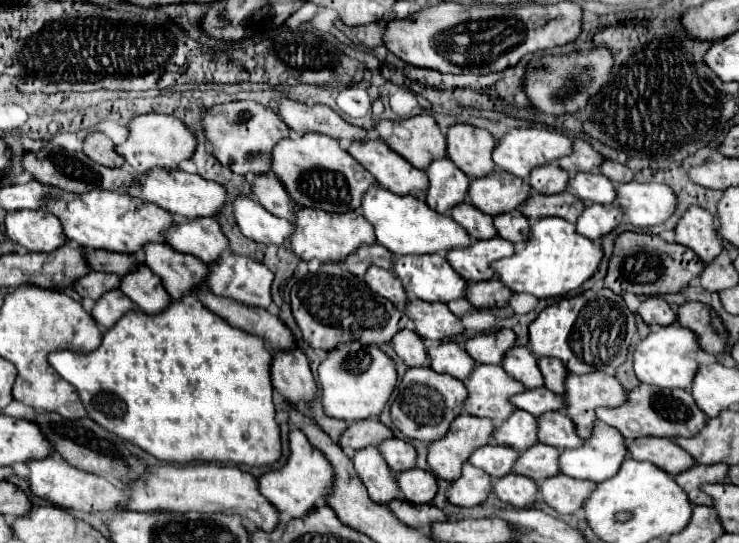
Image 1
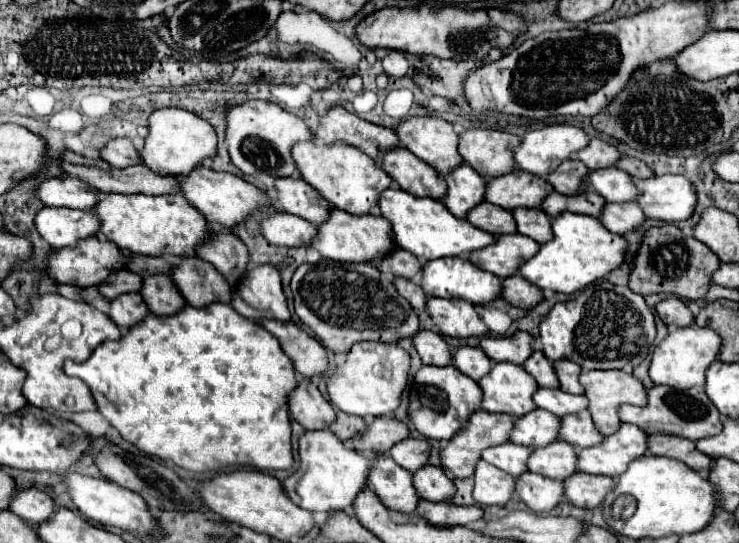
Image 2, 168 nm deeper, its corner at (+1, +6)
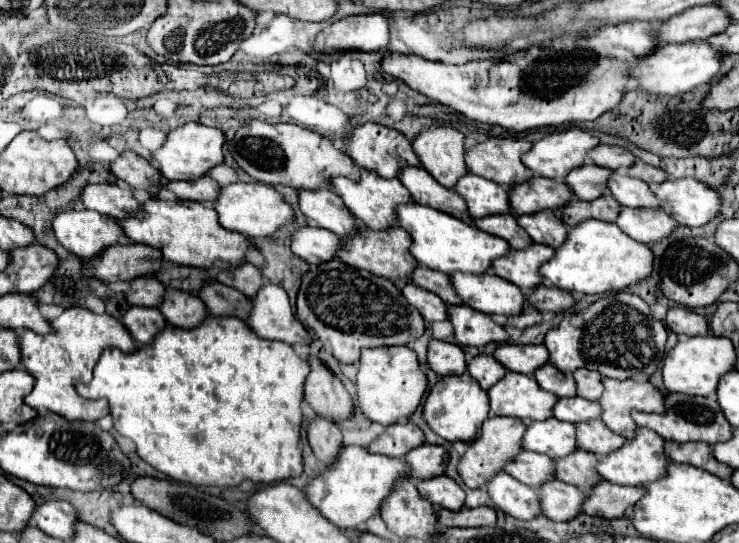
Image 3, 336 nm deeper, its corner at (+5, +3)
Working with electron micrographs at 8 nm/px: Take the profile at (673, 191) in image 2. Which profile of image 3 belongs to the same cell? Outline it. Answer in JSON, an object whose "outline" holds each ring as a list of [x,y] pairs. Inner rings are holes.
{"outline":[[[681,178],[681,180],[667,180],[659,186],[653,186],[661,200],[661,208],[673,216],[683,226],[705,226],[711,222],[719,210],[721,210],[721,194],[707,186],[705,182],[699,182],[695,178]]]}

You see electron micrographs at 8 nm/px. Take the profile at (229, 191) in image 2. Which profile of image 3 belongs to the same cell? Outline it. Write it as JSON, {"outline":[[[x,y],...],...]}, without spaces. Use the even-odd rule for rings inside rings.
{"outline":[[[239,182],[239,184],[223,186],[219,198],[213,204],[213,208],[217,210],[219,222],[221,222],[223,228],[247,234],[251,238],[271,236],[281,226],[295,220],[295,210],[291,208],[291,204],[285,202],[273,186],[267,186],[267,184],[261,184],[261,182],[253,182],[253,184]]]}

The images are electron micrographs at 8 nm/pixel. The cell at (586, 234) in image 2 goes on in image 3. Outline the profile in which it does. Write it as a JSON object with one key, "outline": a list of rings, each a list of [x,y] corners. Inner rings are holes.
{"outline":[[[585,220],[583,224],[571,228],[563,246],[555,250],[555,258],[543,264],[539,272],[547,284],[577,294],[605,294],[611,290],[621,292],[627,286],[651,276],[653,252],[649,244],[633,240],[613,222]]]}

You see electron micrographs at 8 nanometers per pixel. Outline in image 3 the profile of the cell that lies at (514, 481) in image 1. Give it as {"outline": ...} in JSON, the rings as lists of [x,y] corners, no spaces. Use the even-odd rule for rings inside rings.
{"outline":[[[549,480],[545,486],[539,488],[541,508],[543,514],[555,522],[569,522],[583,512],[583,502],[587,498],[577,486]]]}

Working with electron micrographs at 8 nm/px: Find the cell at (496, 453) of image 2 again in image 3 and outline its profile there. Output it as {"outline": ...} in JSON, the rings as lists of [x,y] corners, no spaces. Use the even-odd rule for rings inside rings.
{"outline":[[[523,450],[505,466],[505,472],[531,488],[539,488],[547,480],[555,478],[555,462],[545,454]]]}

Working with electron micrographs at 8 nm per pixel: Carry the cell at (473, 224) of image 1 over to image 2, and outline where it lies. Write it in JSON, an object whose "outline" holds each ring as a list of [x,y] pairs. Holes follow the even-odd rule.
{"outline":[[[487,201],[475,205],[469,213],[467,219],[471,225],[491,233],[491,235],[505,235],[505,233],[515,233],[517,227],[513,225],[513,215],[501,207],[489,205]]]}

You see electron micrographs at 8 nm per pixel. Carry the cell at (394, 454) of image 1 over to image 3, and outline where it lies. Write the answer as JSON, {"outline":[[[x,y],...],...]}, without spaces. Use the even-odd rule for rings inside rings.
{"outline":[[[433,444],[417,446],[405,456],[407,464],[411,466],[409,478],[427,480],[445,474],[445,454],[447,450],[443,446],[433,446]]]}

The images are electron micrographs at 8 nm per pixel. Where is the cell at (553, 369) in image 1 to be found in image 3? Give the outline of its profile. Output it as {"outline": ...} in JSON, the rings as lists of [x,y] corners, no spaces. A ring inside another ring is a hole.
{"outline":[[[581,368],[577,372],[573,372],[573,378],[577,382],[577,396],[585,398],[585,400],[599,400],[603,394],[603,376],[599,372]]]}

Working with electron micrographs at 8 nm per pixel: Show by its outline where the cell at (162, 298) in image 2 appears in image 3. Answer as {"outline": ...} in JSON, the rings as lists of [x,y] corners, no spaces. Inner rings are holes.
{"outline":[[[167,290],[159,310],[169,324],[179,328],[195,328],[209,314],[205,302],[197,294],[189,294],[181,290]]]}

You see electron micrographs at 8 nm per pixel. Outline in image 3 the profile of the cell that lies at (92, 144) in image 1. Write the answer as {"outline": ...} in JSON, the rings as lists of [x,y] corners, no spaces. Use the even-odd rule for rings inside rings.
{"outline":[[[123,152],[115,162],[111,162],[111,172],[131,188],[147,190],[151,196],[157,196],[161,190],[161,172],[149,160],[133,152]]]}

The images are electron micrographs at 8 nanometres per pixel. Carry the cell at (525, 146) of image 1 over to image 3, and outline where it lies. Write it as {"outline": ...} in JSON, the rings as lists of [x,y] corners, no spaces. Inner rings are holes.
{"outline":[[[579,128],[553,132],[535,142],[531,152],[523,156],[523,164],[531,168],[535,176],[563,180],[571,170],[587,164],[589,150],[599,144],[601,142],[597,136]]]}

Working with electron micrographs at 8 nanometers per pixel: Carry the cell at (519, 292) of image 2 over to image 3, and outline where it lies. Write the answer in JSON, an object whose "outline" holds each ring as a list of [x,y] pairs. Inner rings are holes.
{"outline":[[[541,284],[541,286],[535,288],[533,294],[527,296],[527,302],[533,308],[541,310],[541,312],[547,312],[547,310],[551,310],[551,312],[565,312],[565,310],[573,308],[575,296],[571,292],[567,292],[567,290],[559,290],[559,288]]]}

